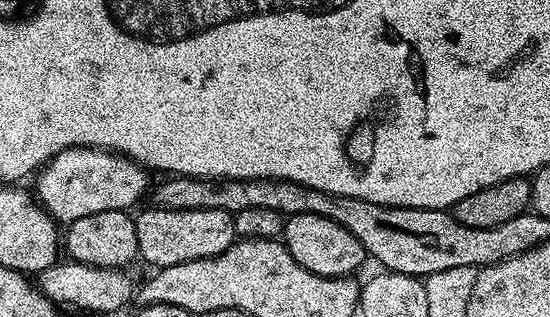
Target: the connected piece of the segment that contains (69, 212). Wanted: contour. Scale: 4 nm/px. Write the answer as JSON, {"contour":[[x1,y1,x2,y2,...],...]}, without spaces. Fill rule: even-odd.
{"contour":[[72,146,59,152,41,167,37,178,35,197,54,222,68,224,83,220,95,212,128,211,150,189,150,175,144,166,115,154,111,150,94,150,91,146]]}

